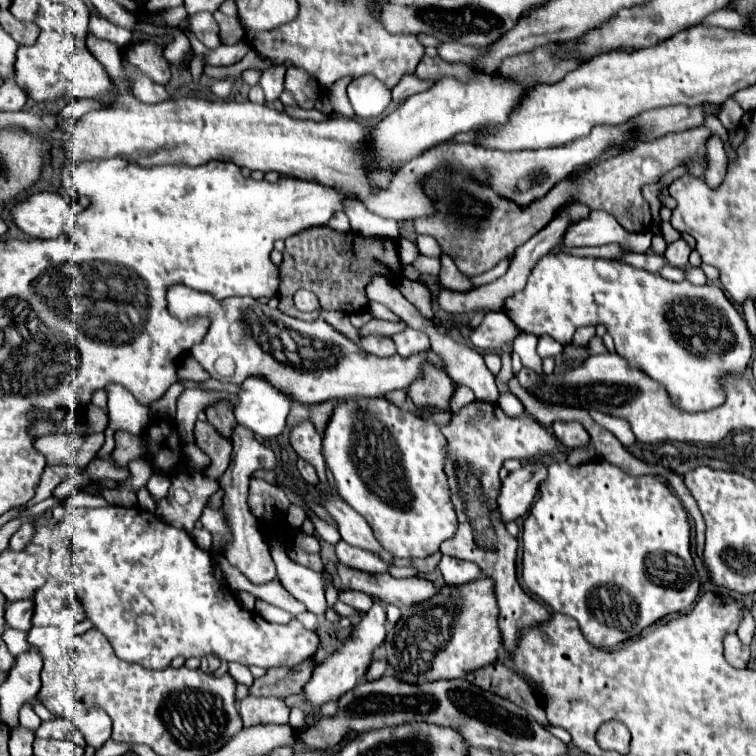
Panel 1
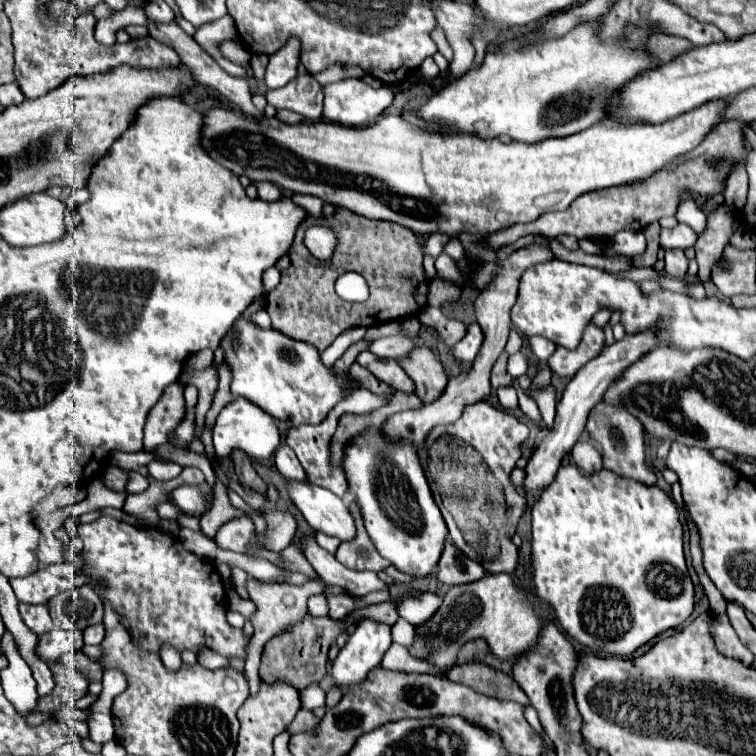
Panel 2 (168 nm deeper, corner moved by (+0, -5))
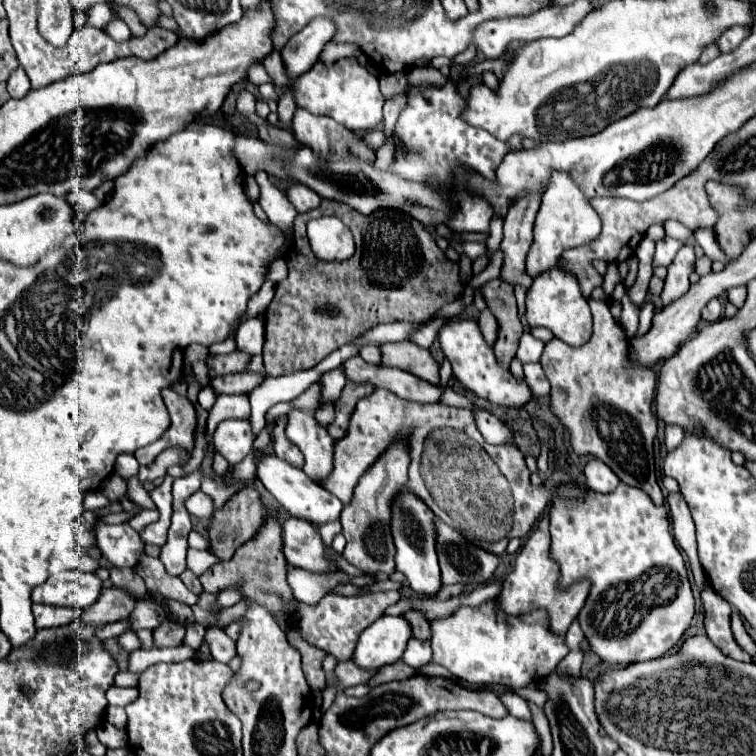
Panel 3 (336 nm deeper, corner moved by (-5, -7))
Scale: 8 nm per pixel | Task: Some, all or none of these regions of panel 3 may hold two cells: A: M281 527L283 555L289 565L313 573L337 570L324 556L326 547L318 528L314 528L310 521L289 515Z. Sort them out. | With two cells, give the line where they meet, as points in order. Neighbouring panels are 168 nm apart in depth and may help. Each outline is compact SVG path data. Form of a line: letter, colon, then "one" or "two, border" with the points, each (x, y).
A: one

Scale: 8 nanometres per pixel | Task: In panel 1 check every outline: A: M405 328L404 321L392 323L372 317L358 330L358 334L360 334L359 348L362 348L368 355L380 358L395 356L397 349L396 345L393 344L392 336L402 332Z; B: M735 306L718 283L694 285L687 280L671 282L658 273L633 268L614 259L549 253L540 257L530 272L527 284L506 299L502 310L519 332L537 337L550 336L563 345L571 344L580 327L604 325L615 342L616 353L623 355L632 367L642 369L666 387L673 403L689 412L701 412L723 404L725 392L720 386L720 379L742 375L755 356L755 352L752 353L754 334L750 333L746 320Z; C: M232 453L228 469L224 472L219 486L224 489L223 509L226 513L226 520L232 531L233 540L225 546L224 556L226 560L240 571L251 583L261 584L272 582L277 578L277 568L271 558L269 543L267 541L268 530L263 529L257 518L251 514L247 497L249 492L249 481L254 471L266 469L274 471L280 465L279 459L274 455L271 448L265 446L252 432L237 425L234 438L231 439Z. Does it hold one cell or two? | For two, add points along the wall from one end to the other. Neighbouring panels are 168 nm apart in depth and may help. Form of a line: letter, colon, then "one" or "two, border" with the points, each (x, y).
A: two, border (360, 337), (372, 334), (391, 337)
B: one
C: one

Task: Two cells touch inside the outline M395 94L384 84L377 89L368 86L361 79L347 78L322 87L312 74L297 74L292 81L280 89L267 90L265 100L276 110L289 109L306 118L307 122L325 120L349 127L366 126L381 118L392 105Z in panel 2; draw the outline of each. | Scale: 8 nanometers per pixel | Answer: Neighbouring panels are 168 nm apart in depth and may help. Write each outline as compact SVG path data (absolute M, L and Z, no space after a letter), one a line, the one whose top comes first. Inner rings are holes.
M306 72L297 74L285 87L267 90L265 100L276 110L289 109L312 122L323 120L324 96L322 85Z
M347 78L323 87L323 120L347 125L349 127L366 126L381 118L384 111L392 105L394 93L384 84L377 89L368 86L361 79Z

